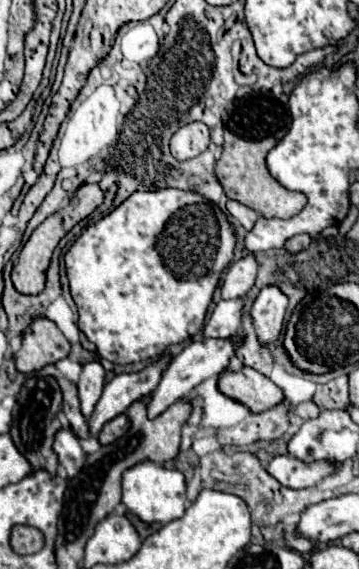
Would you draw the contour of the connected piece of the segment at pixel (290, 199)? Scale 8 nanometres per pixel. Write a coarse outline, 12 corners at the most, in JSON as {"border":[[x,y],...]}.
{"border":[[250,93],[224,111],[214,173],[228,199],[290,219],[302,193],[266,153],[288,133],[284,99]]}

